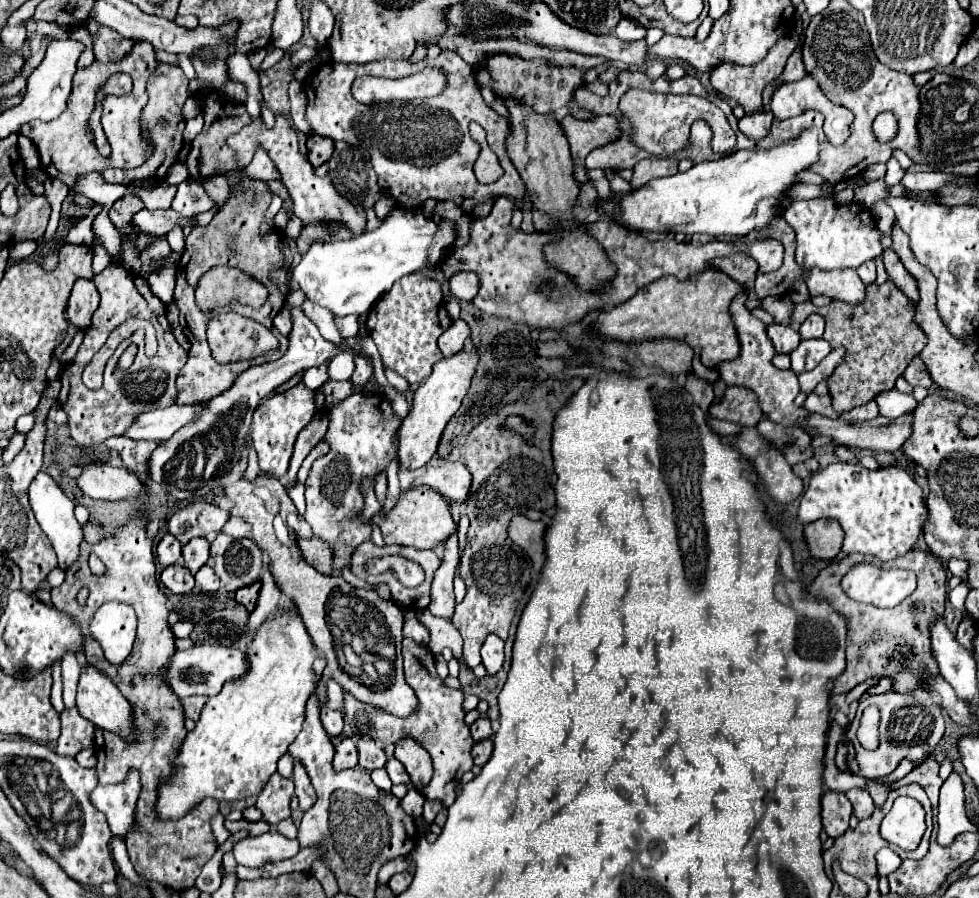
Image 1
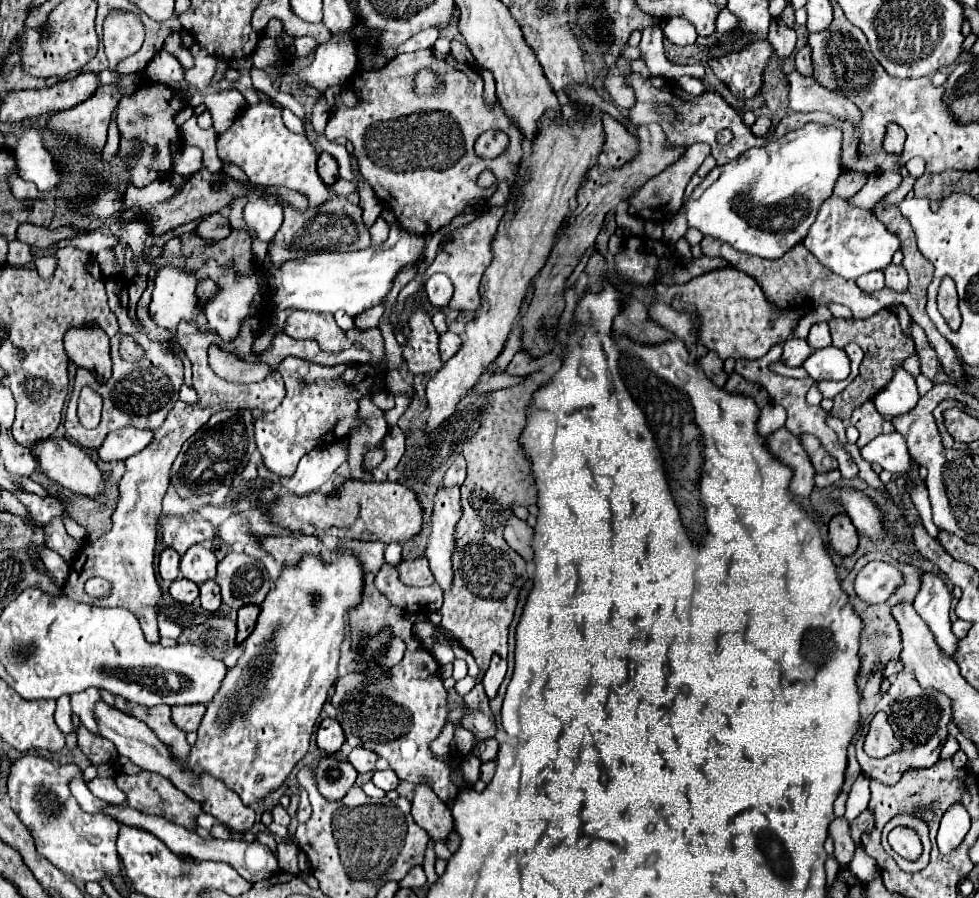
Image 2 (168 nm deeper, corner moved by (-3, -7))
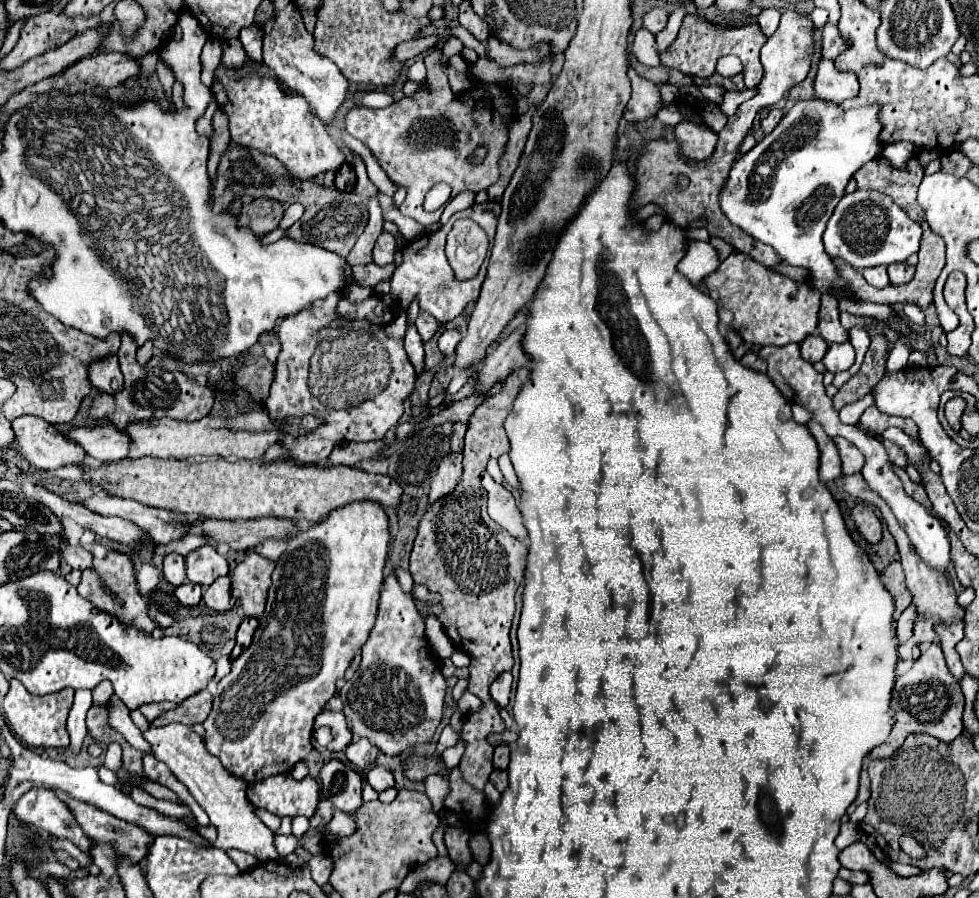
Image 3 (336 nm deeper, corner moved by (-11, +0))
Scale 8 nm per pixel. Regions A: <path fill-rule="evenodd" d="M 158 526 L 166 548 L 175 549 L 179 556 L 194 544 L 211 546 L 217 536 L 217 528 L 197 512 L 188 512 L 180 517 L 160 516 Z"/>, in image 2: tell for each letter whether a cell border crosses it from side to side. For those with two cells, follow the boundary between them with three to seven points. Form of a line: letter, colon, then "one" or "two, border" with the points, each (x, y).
A: one

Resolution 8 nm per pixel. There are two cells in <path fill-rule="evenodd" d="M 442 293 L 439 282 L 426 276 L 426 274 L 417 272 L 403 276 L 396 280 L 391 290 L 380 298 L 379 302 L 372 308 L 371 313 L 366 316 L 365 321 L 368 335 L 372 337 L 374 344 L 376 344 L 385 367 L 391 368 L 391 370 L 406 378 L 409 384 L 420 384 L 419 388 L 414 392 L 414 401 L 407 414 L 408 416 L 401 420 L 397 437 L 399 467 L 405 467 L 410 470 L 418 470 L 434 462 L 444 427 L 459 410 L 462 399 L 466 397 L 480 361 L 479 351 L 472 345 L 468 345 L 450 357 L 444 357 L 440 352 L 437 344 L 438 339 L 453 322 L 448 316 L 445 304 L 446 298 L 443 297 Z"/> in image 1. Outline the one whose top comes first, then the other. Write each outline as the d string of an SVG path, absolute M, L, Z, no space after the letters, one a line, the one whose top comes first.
M412 273L396 280L389 292L384 294L372 308L371 313L366 316L365 326L368 335L372 337L374 344L378 348L380 357L385 367L391 368L409 382L409 384L421 384L432 373L433 366L444 358L438 347L438 339L445 330L452 324L446 308L441 285L436 279L432 279L426 274Z
M468 345L453 356L444 357L434 364L432 373L414 392L414 401L408 416L401 420L397 437L399 467L418 470L434 462L444 427L459 410L462 399L466 397L479 361L477 348Z

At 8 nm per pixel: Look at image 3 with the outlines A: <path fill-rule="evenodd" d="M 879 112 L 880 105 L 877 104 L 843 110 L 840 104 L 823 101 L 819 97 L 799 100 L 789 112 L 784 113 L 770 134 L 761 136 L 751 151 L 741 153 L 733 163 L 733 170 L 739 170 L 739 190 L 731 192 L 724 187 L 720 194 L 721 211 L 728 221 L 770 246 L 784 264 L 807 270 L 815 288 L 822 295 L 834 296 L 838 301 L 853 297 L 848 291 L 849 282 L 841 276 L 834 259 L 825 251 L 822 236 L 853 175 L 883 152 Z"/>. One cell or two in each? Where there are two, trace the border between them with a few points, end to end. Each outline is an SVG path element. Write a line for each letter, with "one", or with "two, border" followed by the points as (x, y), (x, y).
A: one

